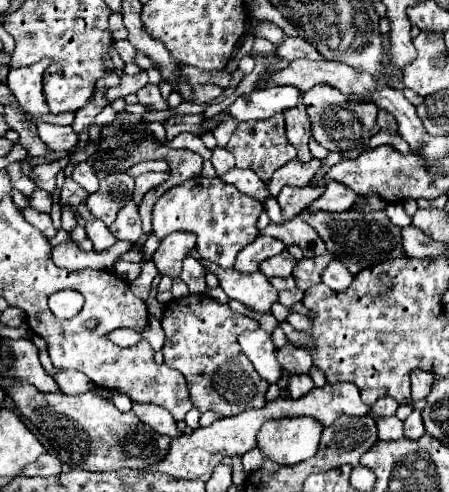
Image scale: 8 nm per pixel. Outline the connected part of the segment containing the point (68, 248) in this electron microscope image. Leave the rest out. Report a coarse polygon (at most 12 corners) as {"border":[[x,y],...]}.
{"border":[[127,241],[107,251],[83,251],[73,243],[53,247],[53,263],[67,271],[113,269],[129,251]]}

